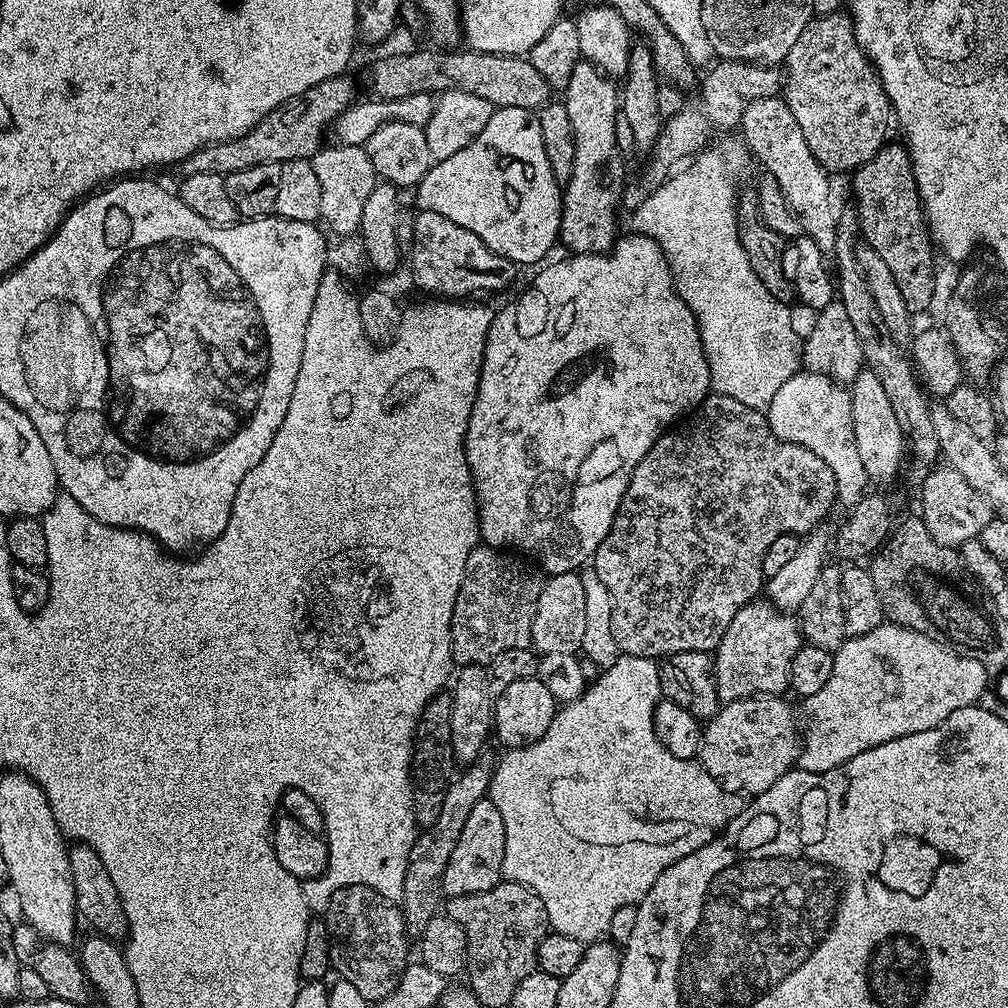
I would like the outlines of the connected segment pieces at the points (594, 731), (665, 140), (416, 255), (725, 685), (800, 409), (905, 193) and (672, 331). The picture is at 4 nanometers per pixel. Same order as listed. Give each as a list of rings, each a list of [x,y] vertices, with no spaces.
[[[623,654],[617,655],[611,661],[612,664],[596,681],[594,679],[587,685],[584,693],[578,699],[565,703],[563,706],[557,707],[554,718],[550,722],[550,726],[546,730],[546,734],[542,734],[542,738],[538,738],[533,744],[527,744],[521,748],[509,748],[503,754],[497,764],[492,768],[492,780],[488,784],[487,799],[494,802],[494,806],[498,806],[498,810],[502,813],[502,823],[506,826],[506,850],[504,851],[504,876],[507,879],[513,880],[515,884],[525,884],[527,888],[532,888],[538,898],[542,898],[542,902],[546,906],[546,914],[550,921],[551,927],[558,930],[564,936],[577,938],[604,938],[608,936],[608,931],[612,925],[614,914],[617,913],[622,906],[627,904],[639,905],[641,898],[650,890],[650,886],[654,886],[654,882],[658,882],[658,874],[662,874],[662,870],[666,870],[670,866],[674,866],[674,862],[678,862],[678,858],[686,858],[686,854],[694,854],[694,850],[698,850],[702,846],[706,846],[706,842],[710,842],[717,834],[723,832],[729,822],[736,817],[746,803],[743,795],[731,792],[722,787],[711,774],[704,769],[704,765],[696,760],[683,760],[682,758],[674,758],[674,754],[670,754],[670,750],[666,750],[666,746],[662,746],[662,742],[658,742],[658,734],[654,734],[654,710],[656,705],[662,699],[660,690],[660,665],[651,656],[626,656]]]
[[[717,59],[708,70],[699,81],[698,91],[695,93],[697,96],[684,103],[678,114],[663,121],[656,144],[650,153],[652,161],[648,164],[648,173],[644,176],[649,189],[663,184],[673,166],[687,161],[697,152],[707,148],[715,137],[712,136],[715,132],[724,132],[727,128],[735,129],[746,114],[746,106],[750,106],[750,102],[762,96],[775,96],[782,88],[782,72],[776,66],[751,64],[745,60]]]
[[[437,212],[417,215],[410,259],[417,286],[433,292],[436,298],[472,298],[475,292],[500,292],[518,272],[517,265],[494,254],[478,234],[462,230],[462,226]]]
[[[767,599],[744,604],[734,622],[726,626],[722,642],[714,653],[718,698],[729,704],[751,696],[779,696],[789,691],[790,662],[802,646],[800,621],[795,615],[772,607]]]
[[[801,370],[786,378],[778,394],[766,409],[768,425],[776,436],[794,438],[797,444],[804,444],[822,462],[834,470],[836,494],[841,501],[855,502],[865,495],[870,481],[868,471],[858,458],[858,446],[852,425],[852,393],[843,383],[837,383],[828,375]]]
[[[885,143],[884,147],[870,158],[862,167],[857,168],[852,180],[852,192],[856,195],[854,205],[860,221],[862,240],[869,248],[873,248],[886,261],[886,266],[894,273],[894,282],[898,282],[898,290],[906,302],[908,311],[926,312],[933,306],[932,299],[936,296],[936,264],[932,261],[934,245],[932,235],[928,232],[926,210],[920,205],[920,195],[916,193],[912,160],[908,156],[907,147],[903,143]]]
[[[639,234],[627,235],[628,236],[621,235],[616,243],[612,245],[612,251],[607,254],[603,252],[585,252],[583,254],[569,255],[567,257],[569,260],[556,260],[553,264],[545,263],[543,267],[539,269],[541,272],[533,278],[532,285],[530,285],[517,300],[510,301],[501,312],[497,311],[495,315],[493,315],[492,325],[488,331],[486,346],[484,347],[482,370],[480,371],[480,381],[478,382],[478,394],[474,398],[474,406],[470,410],[470,422],[466,426],[466,434],[464,435],[466,462],[470,466],[472,484],[476,488],[476,504],[480,507],[480,540],[491,548],[511,550],[516,554],[527,554],[526,552],[529,552],[533,557],[530,555],[528,556],[531,557],[545,573],[553,576],[583,569],[585,565],[587,565],[584,563],[586,563],[587,560],[589,563],[589,561],[595,557],[598,546],[602,542],[602,538],[606,538],[606,534],[614,522],[614,514],[618,510],[618,506],[626,494],[626,486],[630,482],[630,474],[634,470],[634,466],[638,466],[638,462],[642,462],[642,458],[650,450],[650,446],[654,446],[654,442],[663,432],[667,432],[681,417],[691,412],[700,401],[705,400],[705,398],[709,396],[712,386],[712,371],[710,370],[708,359],[704,353],[702,338],[700,337],[700,328],[696,325],[696,316],[690,310],[688,303],[676,292],[676,284],[672,281],[672,272],[668,269],[668,259],[664,257],[664,252],[656,244],[656,241],[650,239],[648,236],[641,236]]]

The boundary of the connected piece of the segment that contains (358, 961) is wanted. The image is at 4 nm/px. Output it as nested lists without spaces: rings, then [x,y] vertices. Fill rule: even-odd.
[[[346,886],[331,898],[324,919],[331,934],[331,969],[335,975],[353,983],[367,1000],[375,1002],[390,994],[410,960],[401,907],[368,886]]]

